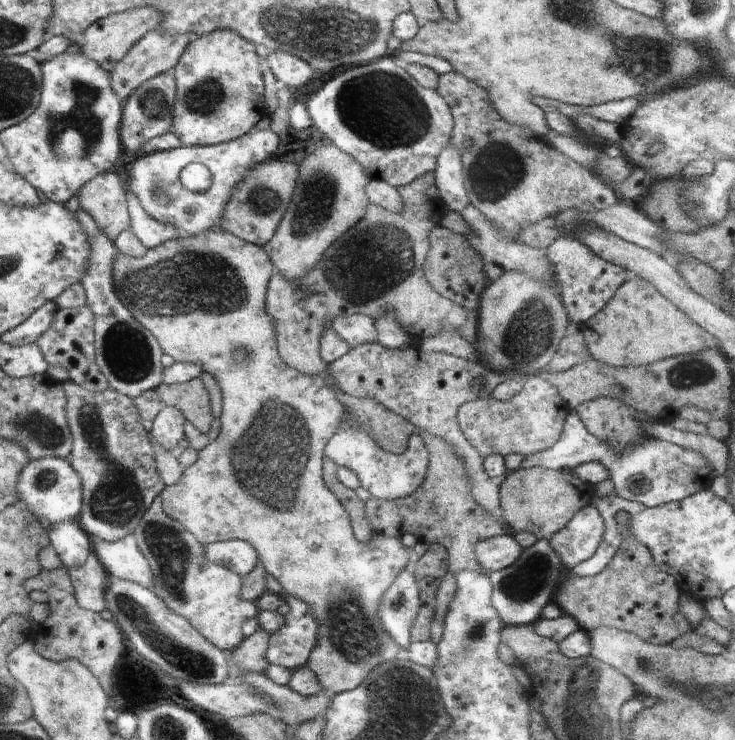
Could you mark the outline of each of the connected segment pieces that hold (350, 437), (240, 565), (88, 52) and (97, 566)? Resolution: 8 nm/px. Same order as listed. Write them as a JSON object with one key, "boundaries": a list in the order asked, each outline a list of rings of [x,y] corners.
{"boundaries":[[[[348,414],[334,436],[326,443],[325,458],[338,467],[350,468],[360,480],[361,486],[376,498],[396,500],[398,496],[406,498],[408,494],[412,494],[422,484],[430,458],[425,438],[420,434],[420,430],[409,436],[404,454],[394,456],[370,436],[364,425],[355,423],[352,418],[353,416]]],[[[244,540],[208,543],[203,546],[203,551],[209,561],[224,565],[229,569],[236,568],[240,576],[252,572],[258,562],[258,554],[254,546],[250,546]]],[[[146,7],[124,11],[104,17],[100,21],[85,28],[80,40],[81,52],[88,58],[97,62],[108,74],[113,69],[114,64],[120,62],[121,58],[134,46],[141,38],[151,31],[152,27],[158,26],[161,21],[161,13],[157,9]]],[[[91,546],[86,562],[70,568],[69,572],[78,606],[96,614],[106,609],[104,590],[108,586],[108,575],[94,552],[94,546]]]]}

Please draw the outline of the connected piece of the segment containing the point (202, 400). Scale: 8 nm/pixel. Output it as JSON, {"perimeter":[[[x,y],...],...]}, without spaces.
{"perimeter":[[[200,377],[185,383],[162,383],[154,390],[164,405],[176,407],[185,420],[190,420],[202,434],[212,430],[210,424],[213,423],[214,416],[211,411],[211,399]]]}

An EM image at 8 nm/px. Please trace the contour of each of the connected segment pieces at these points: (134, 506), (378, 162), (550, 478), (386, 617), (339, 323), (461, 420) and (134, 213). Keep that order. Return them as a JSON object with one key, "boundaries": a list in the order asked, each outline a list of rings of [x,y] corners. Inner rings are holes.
{"boundaries":[[[[69,379],[62,381],[62,388],[66,396],[66,422],[73,439],[72,452],[67,460],[82,482],[82,507],[77,521],[90,538],[107,542],[120,540],[133,534],[152,501],[166,486],[155,467],[151,438],[141,423],[137,406],[128,396],[113,389],[102,393],[89,392]]],[[[386,54],[356,68],[348,68],[334,75],[324,86],[310,94],[306,100],[310,122],[334,144],[338,150],[349,154],[370,179],[387,181],[396,188],[405,187],[426,172],[432,173],[438,154],[451,144],[453,116],[449,104],[436,89],[422,86],[415,78],[399,67],[390,54]]],[[[544,467],[515,470],[506,474],[499,486],[500,520],[518,532],[532,533],[538,539],[550,540],[555,532],[566,526],[590,496],[582,494],[582,482],[572,470],[558,472]],[[574,476],[574,478],[572,478]]],[[[410,560],[394,580],[390,590],[386,590],[381,596],[378,609],[383,629],[404,652],[408,642],[411,642],[410,628],[420,608],[420,598],[418,598],[420,590],[414,580],[414,570],[416,570],[416,560]]],[[[353,314],[335,318],[331,322],[334,329],[351,348],[376,343],[378,338],[375,320],[368,315]]],[[[530,376],[512,399],[499,401],[486,397],[464,403],[457,412],[457,421],[468,444],[478,449],[484,458],[491,454],[530,456],[541,453],[556,444],[570,406],[541,376]]],[[[127,191],[126,198],[131,220],[130,230],[147,249],[155,249],[166,241],[174,241],[178,238],[185,239],[188,236],[188,234],[182,234],[180,230],[174,230],[174,228],[153,219],[142,208],[142,205],[131,191]]]]}

